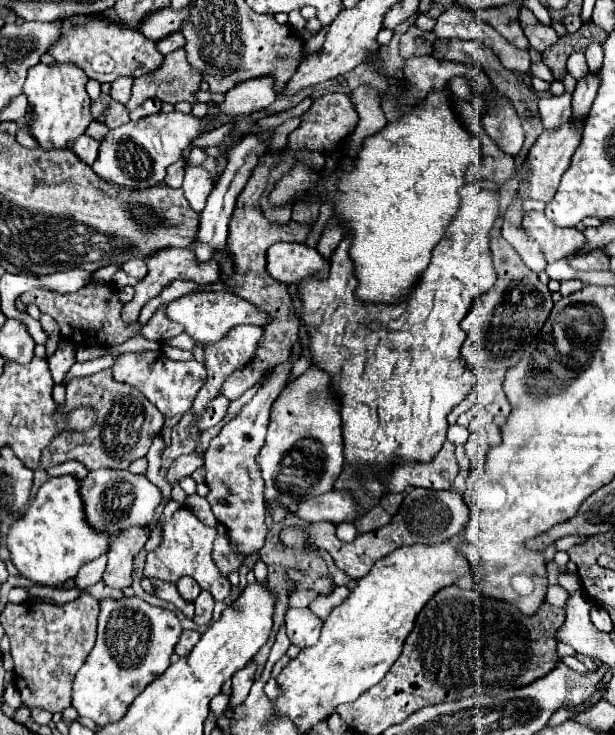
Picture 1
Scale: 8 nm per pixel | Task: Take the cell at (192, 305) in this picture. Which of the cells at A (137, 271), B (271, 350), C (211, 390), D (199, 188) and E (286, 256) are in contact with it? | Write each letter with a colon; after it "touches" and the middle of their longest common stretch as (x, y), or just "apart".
A: apart
B: touches (253, 305)
C: touches (229, 330)
D: apart
E: apart

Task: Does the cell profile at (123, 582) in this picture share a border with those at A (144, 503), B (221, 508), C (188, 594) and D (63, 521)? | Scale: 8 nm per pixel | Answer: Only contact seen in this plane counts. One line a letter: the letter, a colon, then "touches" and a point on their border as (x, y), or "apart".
A: touches (126, 529)
B: apart
C: apart
D: touches (109, 545)

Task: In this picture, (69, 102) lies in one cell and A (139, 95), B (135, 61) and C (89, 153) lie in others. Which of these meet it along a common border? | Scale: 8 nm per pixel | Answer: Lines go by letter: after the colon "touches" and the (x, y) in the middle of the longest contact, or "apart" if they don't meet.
A: apart
B: touches (75, 65)
C: touches (76, 139)

